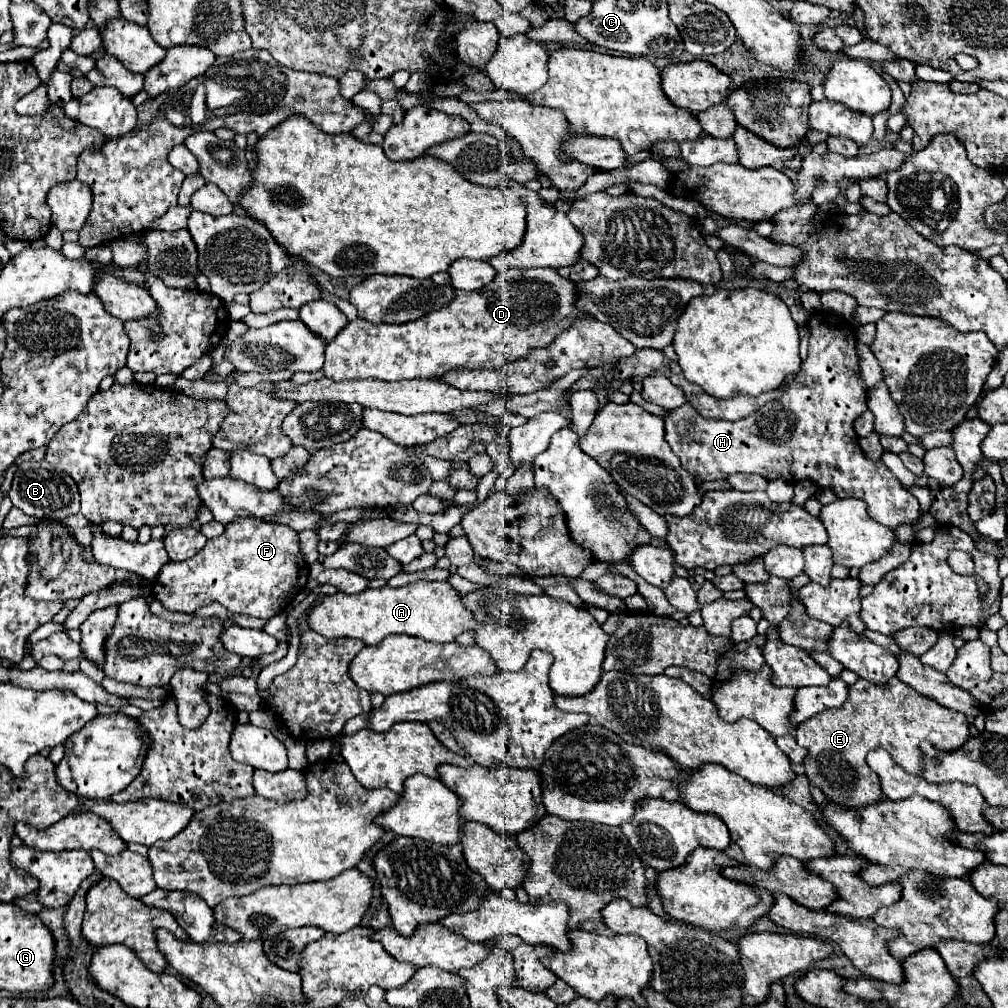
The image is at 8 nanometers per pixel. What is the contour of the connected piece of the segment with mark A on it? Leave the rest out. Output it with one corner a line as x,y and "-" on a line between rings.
415,582
401,588
367,588
359,594
335,592
311,608
307,614
307,624
313,632
327,638
357,638
369,646
379,644
389,634
407,634
431,642
453,642
461,632
477,626
477,622
471,618
471,612
459,602
459,592
455,592
447,582

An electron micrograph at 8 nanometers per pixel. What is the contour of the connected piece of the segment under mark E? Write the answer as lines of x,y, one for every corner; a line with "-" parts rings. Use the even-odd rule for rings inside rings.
891,678
885,686
857,680
849,686
849,696
843,706
823,710
801,722
795,730
797,744
807,748
803,762
805,776
811,784
817,784
827,798
843,802
843,806
859,806
859,802
877,802
883,798
877,774
873,774
865,762
869,750
885,748
903,770
919,774
923,760
919,744
923,740
935,742
941,750
957,750
967,738
969,722
963,714
915,692
899,678

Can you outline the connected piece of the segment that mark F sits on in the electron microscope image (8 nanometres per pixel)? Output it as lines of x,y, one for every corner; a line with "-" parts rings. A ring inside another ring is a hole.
237,518
235,522
227,524
225,532
217,538
211,538
201,552
195,556
181,560
181,562
167,562
159,578
153,580
151,594
157,598
167,610
171,612
195,612
211,602
219,602
227,610
235,614
247,614
261,620
269,620
271,616
283,612
285,600
289,600
293,594
305,588
309,576
307,562
303,560
303,554
299,552
299,536
289,526
283,524
271,524
261,522
259,518

